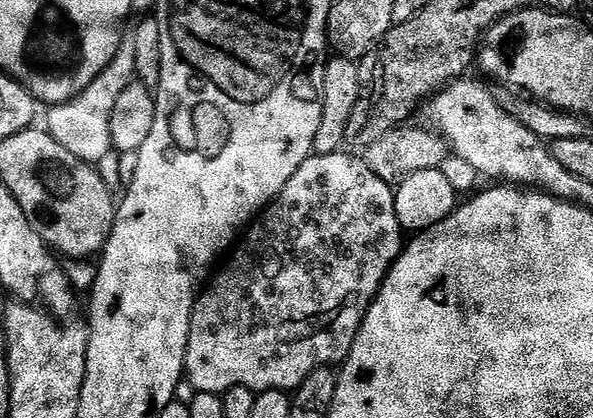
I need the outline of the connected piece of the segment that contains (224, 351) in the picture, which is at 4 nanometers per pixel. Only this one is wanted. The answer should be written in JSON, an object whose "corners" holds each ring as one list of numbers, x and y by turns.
{"corners":[[312,153,307,160,303,160,303,164,299,164,295,176,291,176,291,180,287,180,285,187,257,215,252,225,244,231,240,241,232,247,228,257,220,263,220,266,222,265,221,271,219,271,219,266,216,273,208,279,204,289,198,293,197,303,193,305,193,315,191,316,191,332,187,344,184,373,184,377,195,387,198,394,223,395,236,386,247,386,258,392,262,390,292,392,299,389,303,380,307,380,307,376,311,372,315,372,315,368,320,366,336,367,348,358,355,336,369,311,369,305,377,299,377,293,381,290,386,276,389,275,389,270,401,254,403,229,399,216,396,215,394,187,377,176,366,164,364,157,357,155,356,158,353,154,345,153]]}

